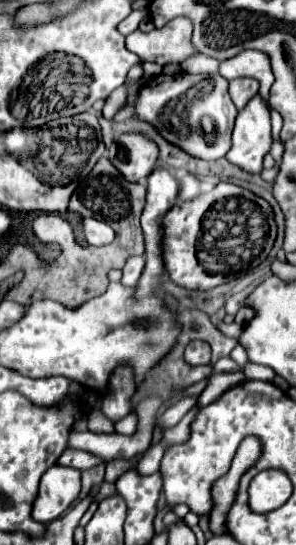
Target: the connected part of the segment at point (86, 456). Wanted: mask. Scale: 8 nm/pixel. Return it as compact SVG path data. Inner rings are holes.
M65 449L57 463L65 465L65 467L79 469L79 471L85 471L85 469L101 465L103 459L101 457L93 457L93 453L85 453L83 449Z

